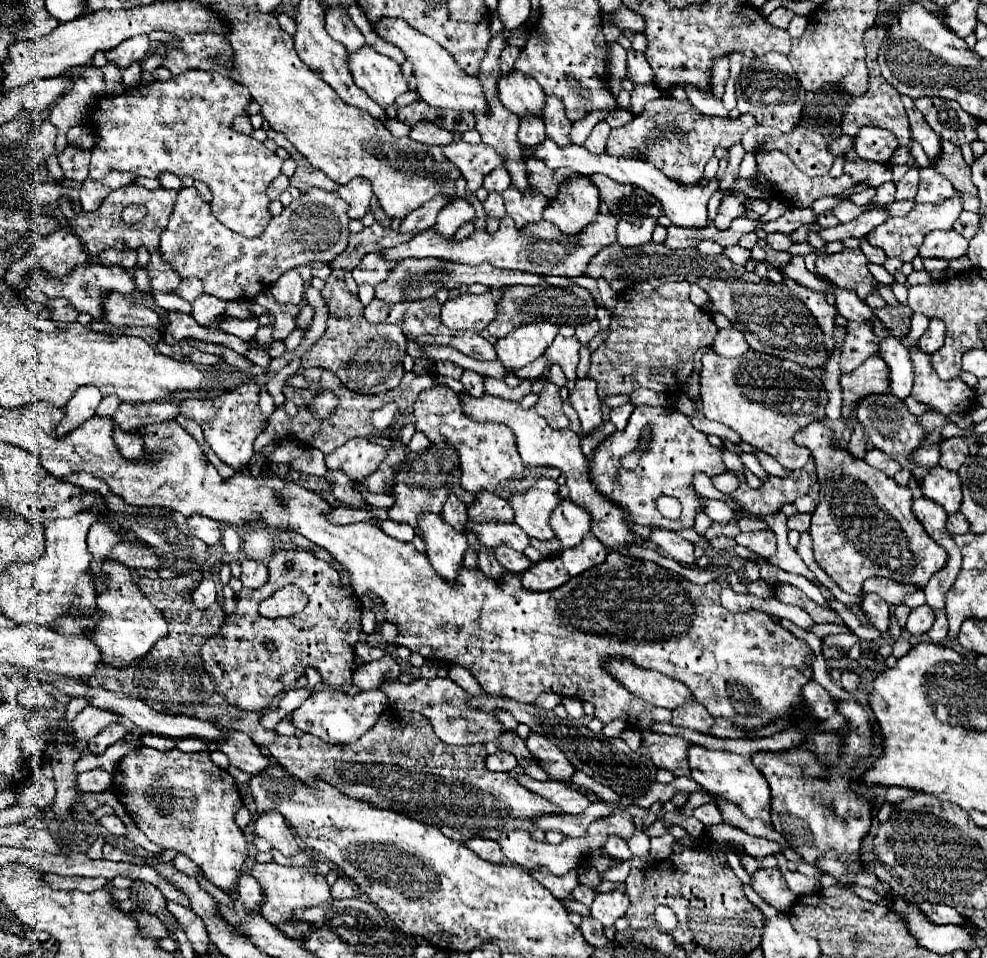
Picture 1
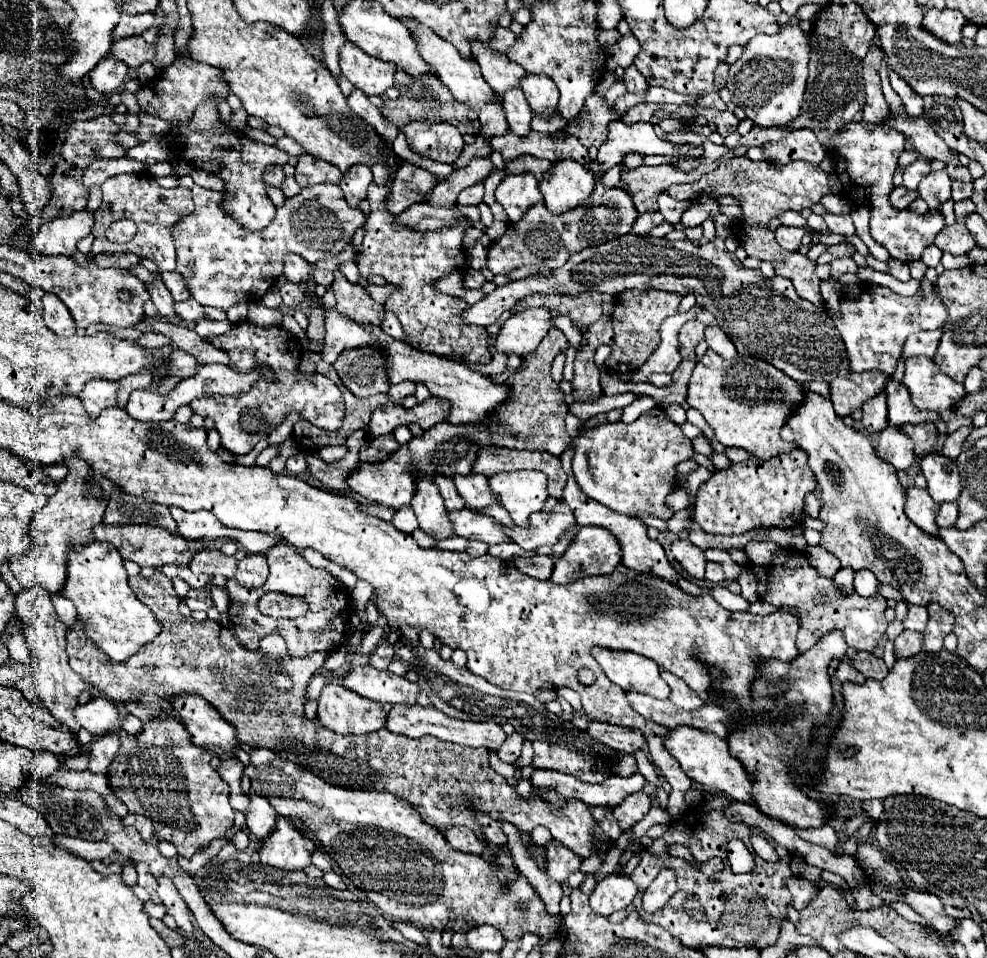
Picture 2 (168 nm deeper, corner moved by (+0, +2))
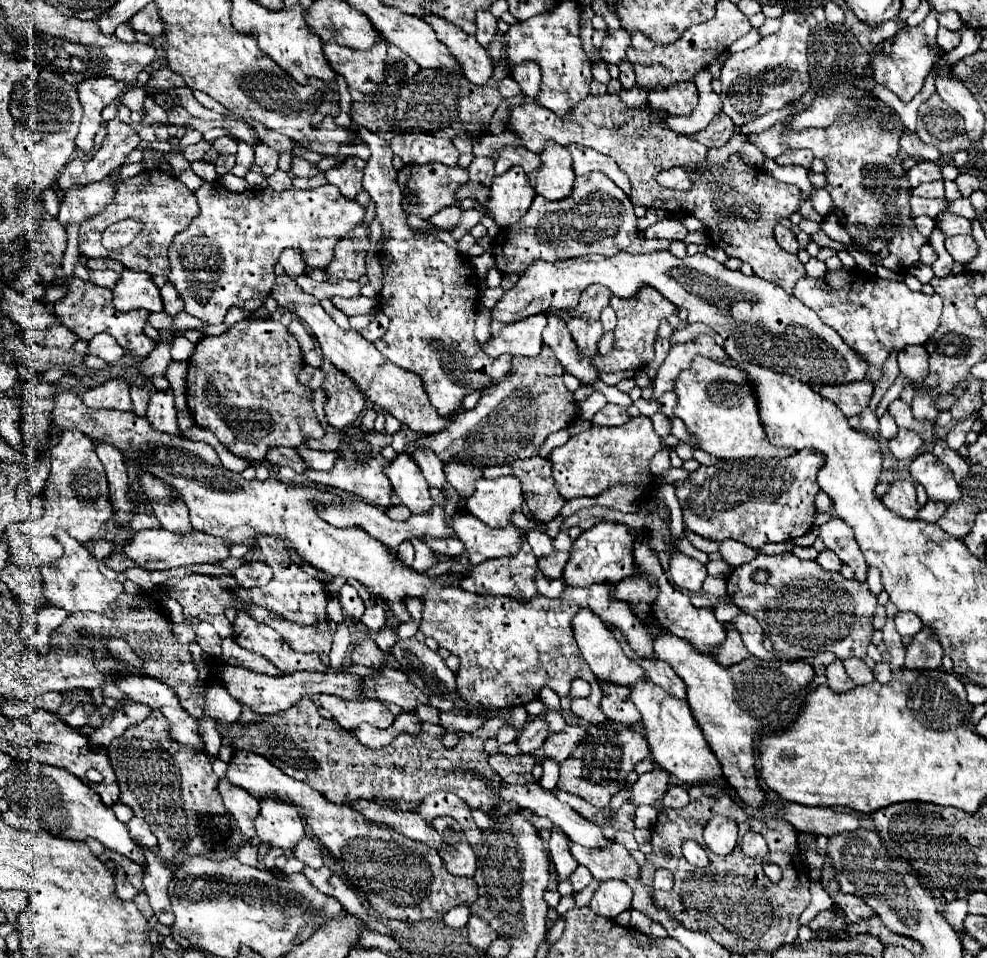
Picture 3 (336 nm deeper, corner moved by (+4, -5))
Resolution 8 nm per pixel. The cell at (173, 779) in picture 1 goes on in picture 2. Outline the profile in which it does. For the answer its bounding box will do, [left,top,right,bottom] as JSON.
[107,720,235,858]

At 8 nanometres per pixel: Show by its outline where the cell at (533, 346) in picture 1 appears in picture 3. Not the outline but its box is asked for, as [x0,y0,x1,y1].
[483,315,547,357]

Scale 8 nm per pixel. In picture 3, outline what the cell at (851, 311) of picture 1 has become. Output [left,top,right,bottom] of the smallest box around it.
[879,413,897,439]

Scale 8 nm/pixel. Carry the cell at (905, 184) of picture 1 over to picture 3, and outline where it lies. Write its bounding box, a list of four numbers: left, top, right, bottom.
[907,161,941,187]

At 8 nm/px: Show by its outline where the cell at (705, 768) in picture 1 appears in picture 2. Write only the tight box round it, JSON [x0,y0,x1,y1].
[665,726,751,802]

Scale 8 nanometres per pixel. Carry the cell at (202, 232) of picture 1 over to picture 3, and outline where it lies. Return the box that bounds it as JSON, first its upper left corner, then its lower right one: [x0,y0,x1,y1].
[169,183,365,325]

